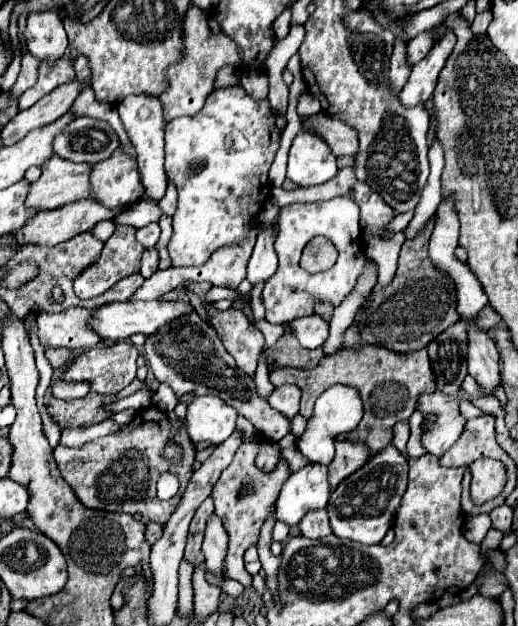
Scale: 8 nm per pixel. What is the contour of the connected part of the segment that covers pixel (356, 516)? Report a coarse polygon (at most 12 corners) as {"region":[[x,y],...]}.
{"region":[[394,445],[328,501],[332,533],[380,543],[406,491]]}

